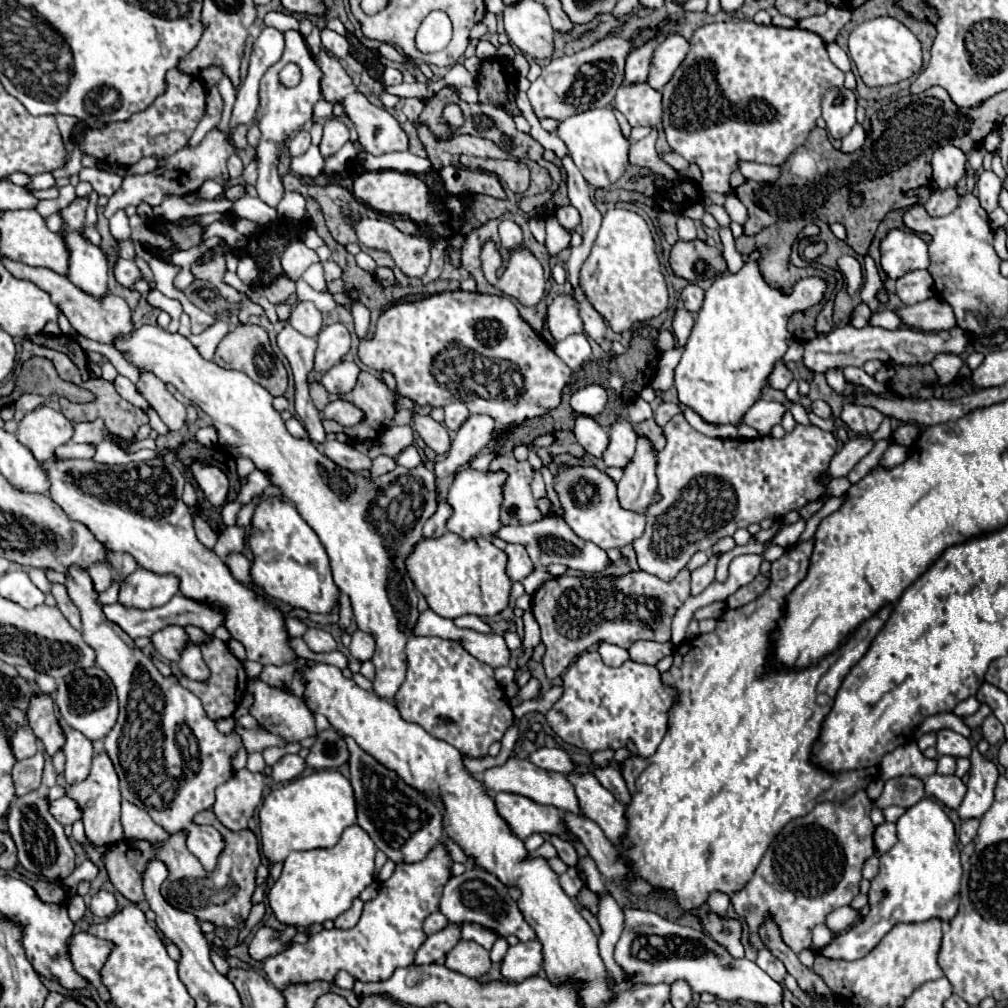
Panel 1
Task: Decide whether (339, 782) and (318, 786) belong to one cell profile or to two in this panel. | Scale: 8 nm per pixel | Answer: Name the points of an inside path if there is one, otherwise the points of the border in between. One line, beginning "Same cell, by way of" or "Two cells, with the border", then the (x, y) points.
Same cell, by way of (333, 782)

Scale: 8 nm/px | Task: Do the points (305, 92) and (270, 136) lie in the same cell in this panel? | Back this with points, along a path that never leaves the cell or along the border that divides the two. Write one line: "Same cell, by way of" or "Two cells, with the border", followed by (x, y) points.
Same cell, by way of (288, 101)

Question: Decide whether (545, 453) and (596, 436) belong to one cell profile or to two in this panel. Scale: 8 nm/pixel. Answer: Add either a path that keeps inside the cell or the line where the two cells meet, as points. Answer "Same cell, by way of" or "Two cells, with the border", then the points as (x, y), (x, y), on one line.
Two cells, with the border (571, 428), (573, 434), (575, 435), (575, 438), (577, 439), (577, 442), (579, 442), (579, 444), (586, 450), (586, 452)

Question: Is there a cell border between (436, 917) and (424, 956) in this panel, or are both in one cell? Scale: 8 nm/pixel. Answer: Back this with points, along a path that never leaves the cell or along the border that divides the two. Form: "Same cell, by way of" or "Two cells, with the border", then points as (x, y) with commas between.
Two cells, with the border (427, 936), (430, 936), (431, 934), (434, 934), (435, 932), (442, 930), (443, 928), (445, 928), (445, 926), (447, 926), (448, 922)

